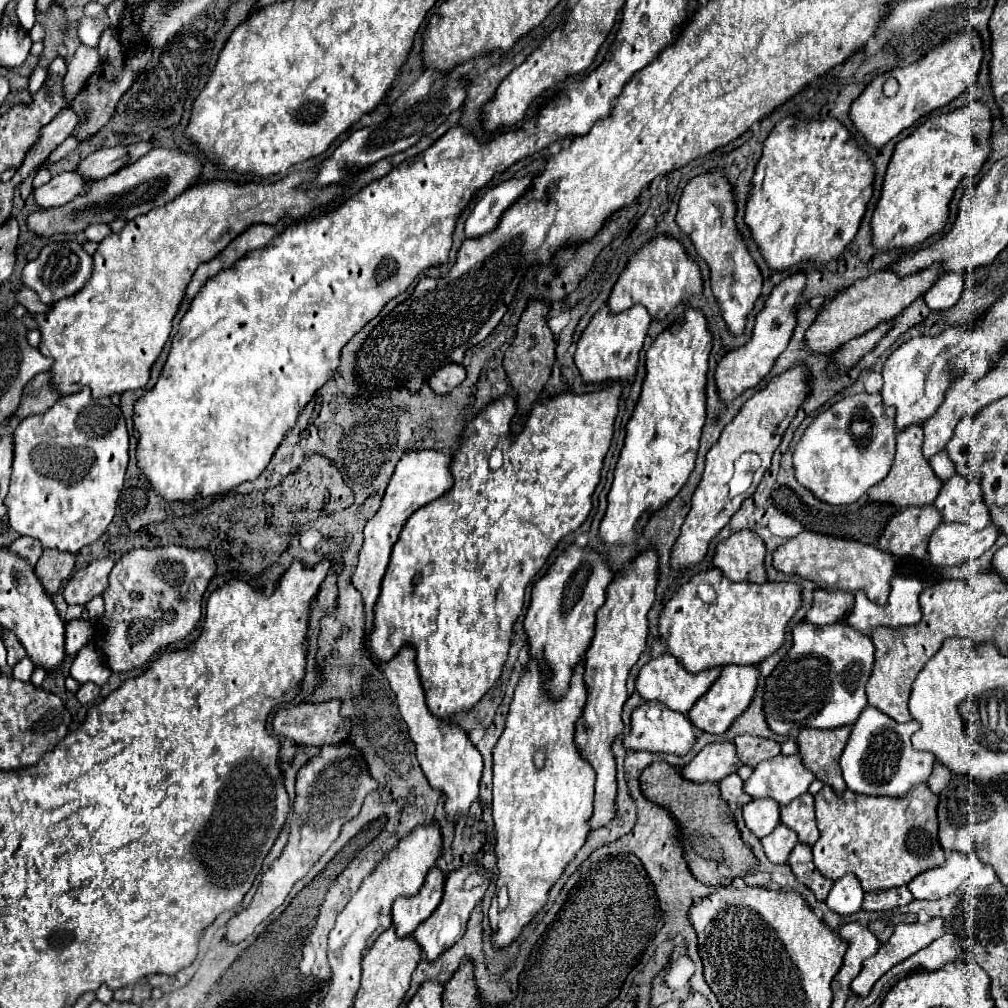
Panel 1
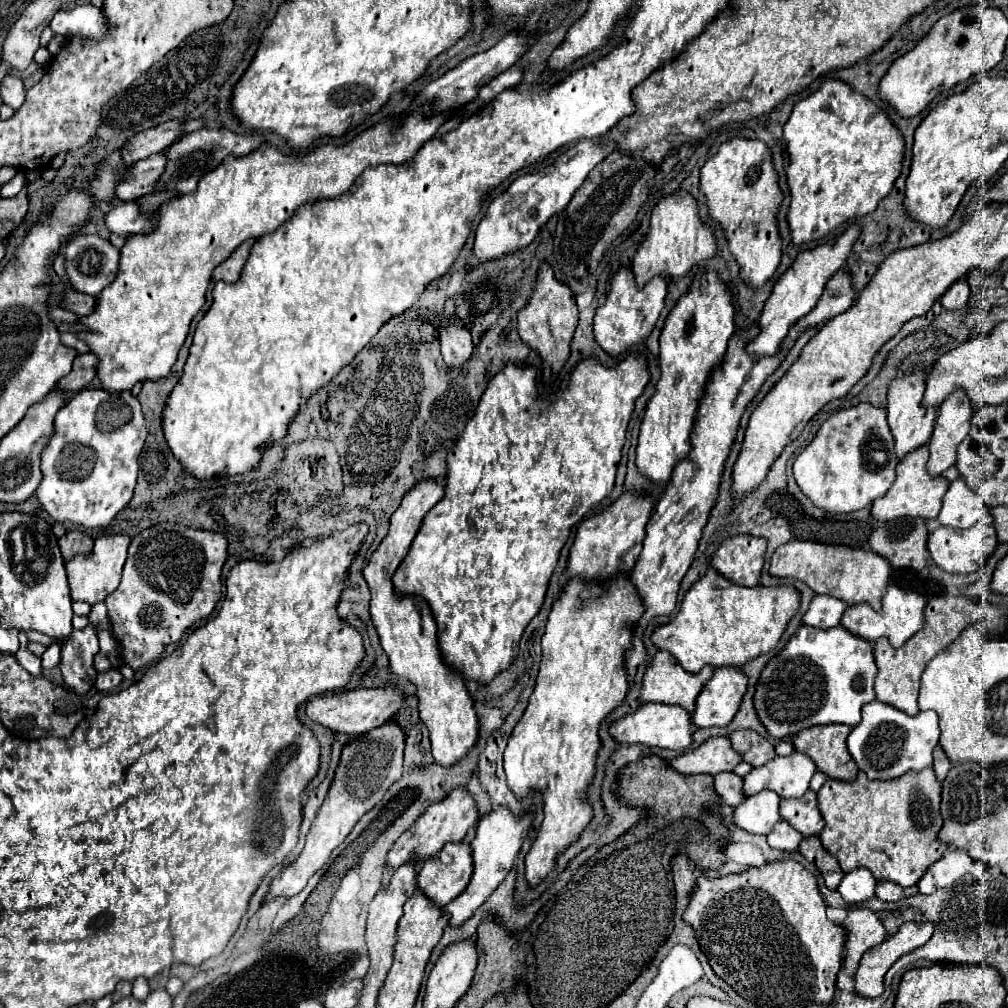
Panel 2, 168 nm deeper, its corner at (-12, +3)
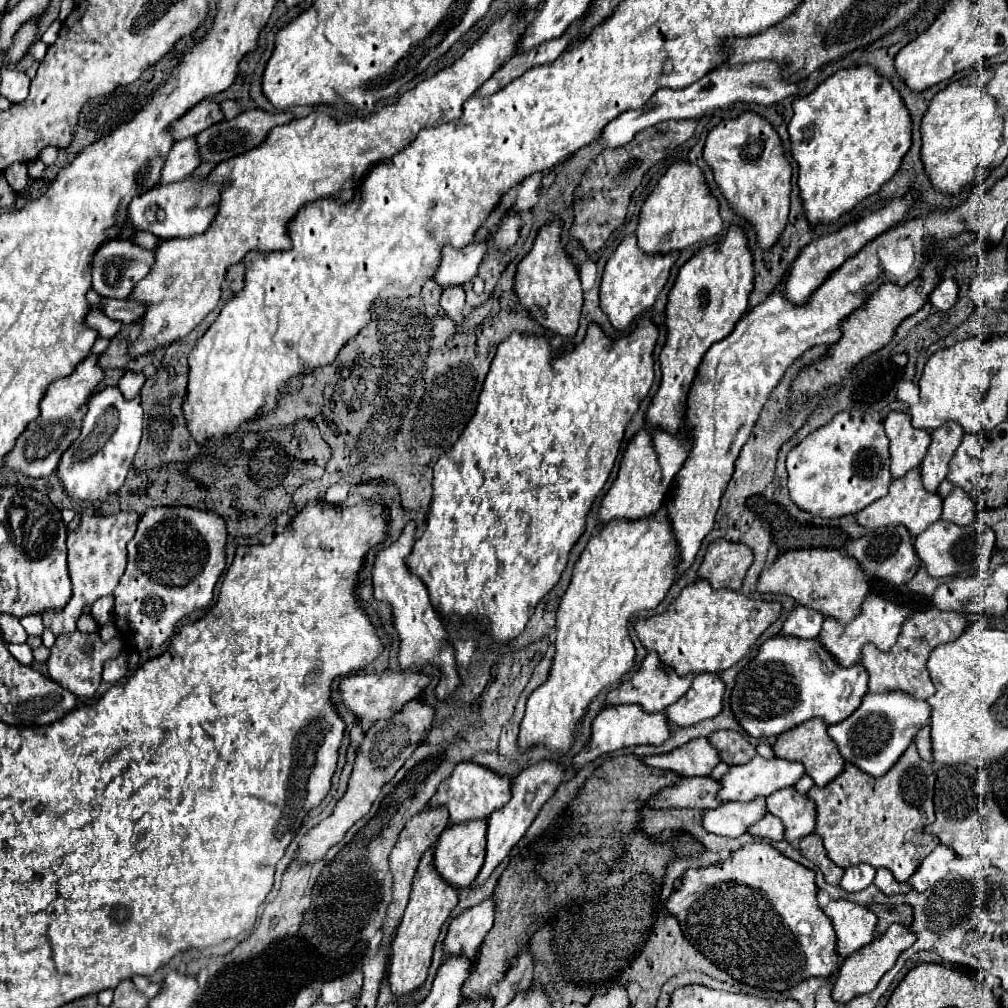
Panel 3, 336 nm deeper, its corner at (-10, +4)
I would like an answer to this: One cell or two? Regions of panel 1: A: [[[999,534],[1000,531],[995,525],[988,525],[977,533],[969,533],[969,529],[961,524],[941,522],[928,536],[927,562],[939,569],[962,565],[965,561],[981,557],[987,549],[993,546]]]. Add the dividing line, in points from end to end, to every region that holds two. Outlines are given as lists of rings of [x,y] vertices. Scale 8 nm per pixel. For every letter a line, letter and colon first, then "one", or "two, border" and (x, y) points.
A: one

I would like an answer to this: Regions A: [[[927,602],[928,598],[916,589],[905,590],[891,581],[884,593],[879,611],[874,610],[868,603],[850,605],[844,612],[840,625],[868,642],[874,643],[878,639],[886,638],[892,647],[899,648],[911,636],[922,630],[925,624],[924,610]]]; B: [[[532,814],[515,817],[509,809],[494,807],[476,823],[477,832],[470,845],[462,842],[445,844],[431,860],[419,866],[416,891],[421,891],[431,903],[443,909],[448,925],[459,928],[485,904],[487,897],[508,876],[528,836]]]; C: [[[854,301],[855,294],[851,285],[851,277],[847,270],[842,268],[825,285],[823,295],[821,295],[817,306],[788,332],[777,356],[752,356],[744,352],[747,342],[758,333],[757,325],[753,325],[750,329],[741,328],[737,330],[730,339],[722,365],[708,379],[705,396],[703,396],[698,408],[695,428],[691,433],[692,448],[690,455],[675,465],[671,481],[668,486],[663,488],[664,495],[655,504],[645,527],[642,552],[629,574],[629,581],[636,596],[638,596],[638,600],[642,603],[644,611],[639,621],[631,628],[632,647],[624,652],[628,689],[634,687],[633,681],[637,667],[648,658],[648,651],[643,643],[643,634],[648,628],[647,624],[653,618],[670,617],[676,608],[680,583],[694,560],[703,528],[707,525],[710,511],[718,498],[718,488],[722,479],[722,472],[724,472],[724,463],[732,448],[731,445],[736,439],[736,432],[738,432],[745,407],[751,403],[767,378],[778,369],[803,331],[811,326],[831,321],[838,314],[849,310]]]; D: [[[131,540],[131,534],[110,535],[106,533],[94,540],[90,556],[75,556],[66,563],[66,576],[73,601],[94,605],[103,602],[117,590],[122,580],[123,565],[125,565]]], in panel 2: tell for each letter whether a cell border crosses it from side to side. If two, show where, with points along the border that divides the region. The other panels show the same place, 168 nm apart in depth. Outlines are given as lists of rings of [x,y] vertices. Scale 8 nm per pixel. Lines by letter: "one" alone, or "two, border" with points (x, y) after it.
A: one
B: two, border (470, 845), (472, 872), (466, 888), (451, 899), (443, 908)
C: one
D: one

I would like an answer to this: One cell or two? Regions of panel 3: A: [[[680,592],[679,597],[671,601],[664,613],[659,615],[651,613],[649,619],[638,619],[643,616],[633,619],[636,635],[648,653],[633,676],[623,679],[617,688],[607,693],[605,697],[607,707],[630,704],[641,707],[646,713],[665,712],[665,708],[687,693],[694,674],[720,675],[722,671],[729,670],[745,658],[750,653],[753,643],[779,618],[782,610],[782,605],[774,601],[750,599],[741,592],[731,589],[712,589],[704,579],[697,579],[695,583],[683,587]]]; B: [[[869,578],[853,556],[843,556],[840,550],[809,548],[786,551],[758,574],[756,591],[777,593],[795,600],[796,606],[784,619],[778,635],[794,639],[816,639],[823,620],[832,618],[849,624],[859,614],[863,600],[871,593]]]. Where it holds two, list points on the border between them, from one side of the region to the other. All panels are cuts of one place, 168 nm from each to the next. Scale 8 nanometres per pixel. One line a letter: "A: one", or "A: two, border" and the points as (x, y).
A: two, border (648, 652), (653, 651), (662, 662), (668, 664), (679, 675), (689, 672), (693, 674)
B: two, border (797, 605), (817, 610), (826, 617)

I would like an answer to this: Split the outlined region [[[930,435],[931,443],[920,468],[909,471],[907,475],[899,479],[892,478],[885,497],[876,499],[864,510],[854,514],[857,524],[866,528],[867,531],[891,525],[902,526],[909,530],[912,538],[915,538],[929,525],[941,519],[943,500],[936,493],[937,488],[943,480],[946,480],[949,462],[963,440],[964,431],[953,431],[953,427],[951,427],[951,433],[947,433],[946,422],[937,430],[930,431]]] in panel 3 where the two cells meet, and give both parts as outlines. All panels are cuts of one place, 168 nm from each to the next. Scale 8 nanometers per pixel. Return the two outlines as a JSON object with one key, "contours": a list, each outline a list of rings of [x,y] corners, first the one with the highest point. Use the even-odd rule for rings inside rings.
{"contours":[[[[946,422],[943,425],[940,425],[937,430],[930,431],[930,435],[931,443],[928,447],[928,451],[925,454],[919,470],[923,487],[925,487],[927,491],[936,493],[939,484],[942,483],[943,480],[946,480],[949,462],[951,462],[955,450],[957,450],[957,447],[959,447],[961,440],[963,440],[964,431],[953,431],[953,427],[951,427],[951,433],[947,433]]],[[[920,470],[909,471],[904,477],[892,478],[889,490],[885,497],[876,499],[864,510],[854,514],[855,521],[867,531],[880,527],[902,526],[909,530],[912,538],[925,531],[929,525],[941,519],[943,500],[938,493],[927,491],[923,487]]]]}

